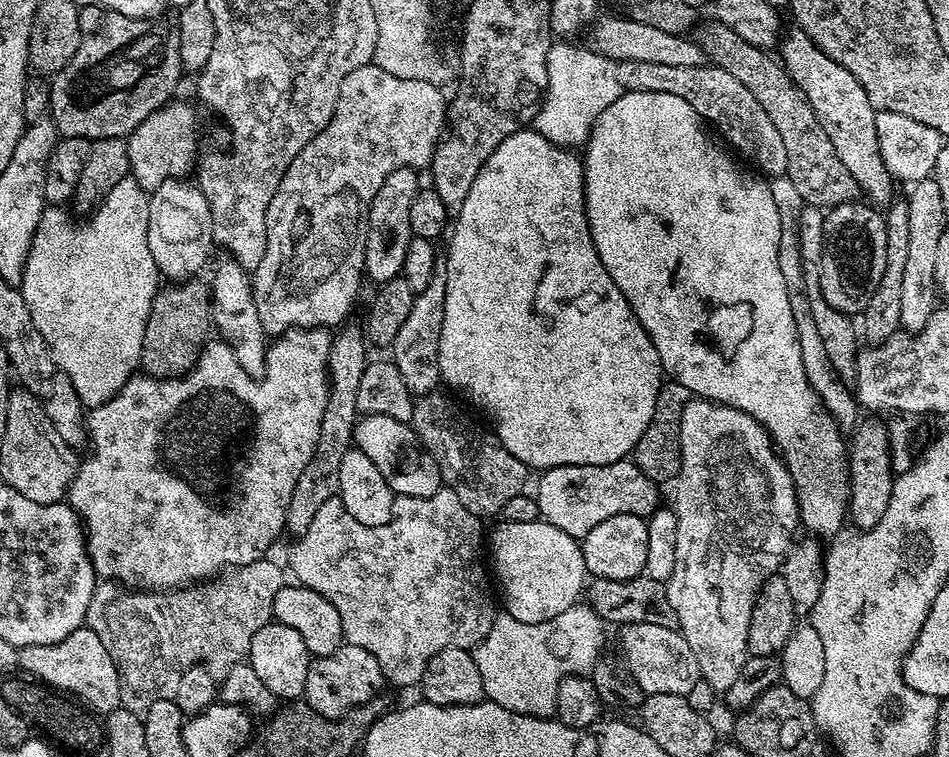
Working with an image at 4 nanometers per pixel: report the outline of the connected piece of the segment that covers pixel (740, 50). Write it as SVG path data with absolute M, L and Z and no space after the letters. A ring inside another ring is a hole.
M719 22L706 26L696 36L696 41L713 67L736 77L754 95L762 110L777 127L785 143L786 176L799 192L803 203L809 207L827 210L838 205L853 203L861 195L860 187L834 150L830 136L823 130L813 113L805 94L792 79L783 65L763 48L754 47L737 38L728 27ZM773 56L773 58L771 57Z

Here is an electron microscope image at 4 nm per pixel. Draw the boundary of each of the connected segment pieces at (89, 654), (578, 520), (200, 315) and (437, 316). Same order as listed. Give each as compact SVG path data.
M82 626L74 630L74 634L66 634L62 642L54 642L50 646L26 646L19 649L19 653L19 667L25 668L29 677L53 690L71 694L93 713L107 714L121 707L120 671L116 669L116 663L110 658L106 646L102 646L102 638L98 638L92 628Z
M625 458L613 464L598 466L554 466L539 473L540 485L534 491L541 517L570 536L583 538L594 526L618 514L634 514L645 518L661 503L656 493L658 484L640 472L636 463Z
M183 281L168 286L166 290L157 291L143 334L143 350L140 352L139 365L145 375L160 379L175 379L195 367L202 345L207 341L206 336L212 330L211 289L205 283L203 285L200 282L202 281Z
M436 274L424 290L415 293L410 314L406 315L406 320L394 332L396 337L392 340L390 360L396 364L403 381L416 398L433 395L439 389L436 387L441 387L442 384L438 366L438 338L442 330L445 298L444 277Z

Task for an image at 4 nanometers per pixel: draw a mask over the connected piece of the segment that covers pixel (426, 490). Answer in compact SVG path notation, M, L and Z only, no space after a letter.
M361 415L356 421L354 444L374 466L378 466L378 470L382 470L382 478L386 478L396 496L433 496L441 491L442 477L436 457L425 449L405 421Z

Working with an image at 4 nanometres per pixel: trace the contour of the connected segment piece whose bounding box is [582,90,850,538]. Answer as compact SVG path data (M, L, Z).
M625 91L596 119L596 123L592 125L592 131L588 134L586 147L583 149L585 152L582 152L584 209L588 214L588 229L598 250L598 258L602 258L602 266L606 266L606 272L610 274L610 278L614 278L618 290L622 290L622 294L628 299L636 320L652 339L652 348L658 354L661 369L667 375L669 372L668 376L684 386L693 397L725 404L753 416L772 437L775 447L784 457L788 473L796 483L800 506L799 523L803 527L805 524L813 532L809 532L813 537L832 538L845 527L846 513L850 508L850 448L846 443L846 436L840 433L841 425L837 417L820 403L820 395L812 391L810 382L804 376L800 349L801 333L795 324L785 279L782 278L781 267L778 266L779 239L782 238L782 222L779 221L778 208L774 204L774 195L771 193L769 181L747 167L739 168L708 137L707 131L709 132L709 129L701 113L693 108L689 100L683 100L677 92Z

